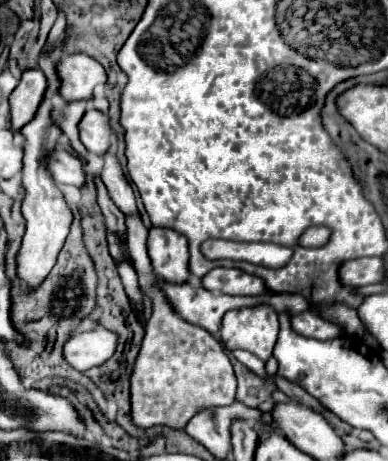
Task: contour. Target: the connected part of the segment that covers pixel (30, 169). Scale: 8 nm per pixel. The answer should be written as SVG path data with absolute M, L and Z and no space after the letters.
M42 53L38 59L38 65L44 71L50 87L46 91L46 97L44 97L34 121L30 121L22 129L22 135L26 139L24 175L22 175L22 185L26 189L26 195L22 201L22 217L26 219L26 231L24 231L24 237L22 237L18 255L16 255L16 275L26 285L26 291L34 291L34 287L38 287L42 283L42 279L46 279L46 275L52 271L52 267L58 259L58 253L66 241L66 235L70 231L70 223L72 223L72 213L64 201L64 195L54 185L50 173L46 171L46 155L56 147L56 141L62 135L62 131L50 119L50 111L52 111L50 99L58 87L58 77L54 71L56 59L58 59L56 55L46 55L46 53Z

